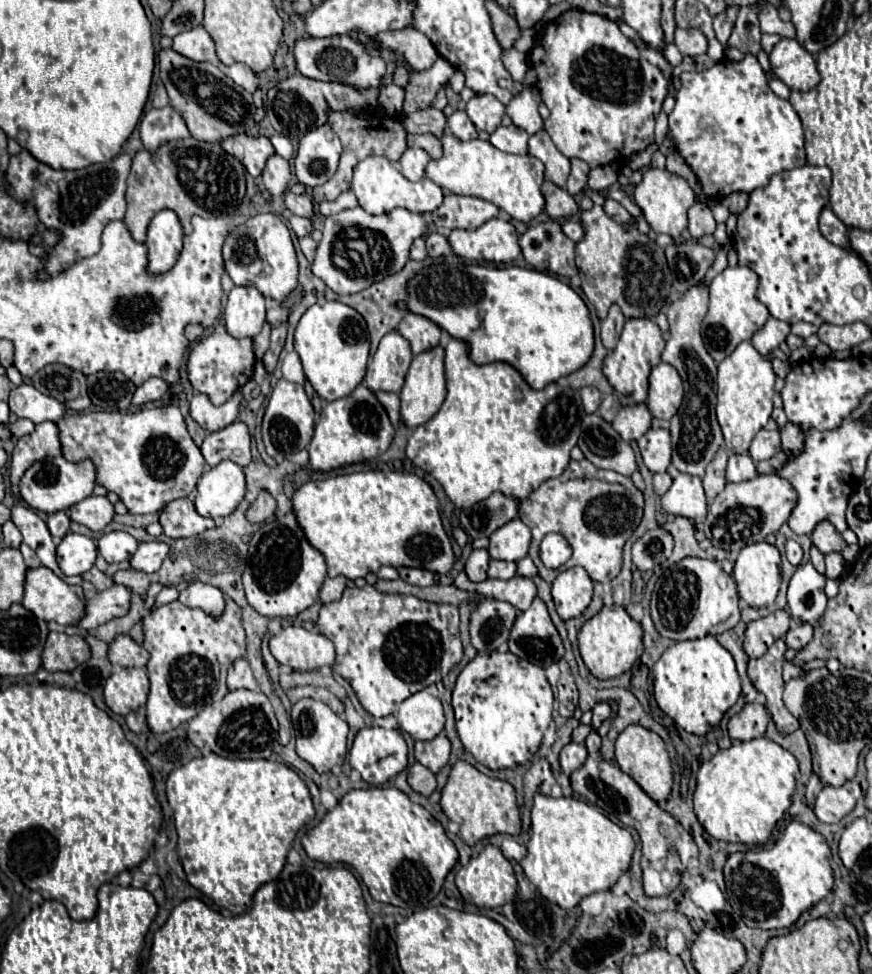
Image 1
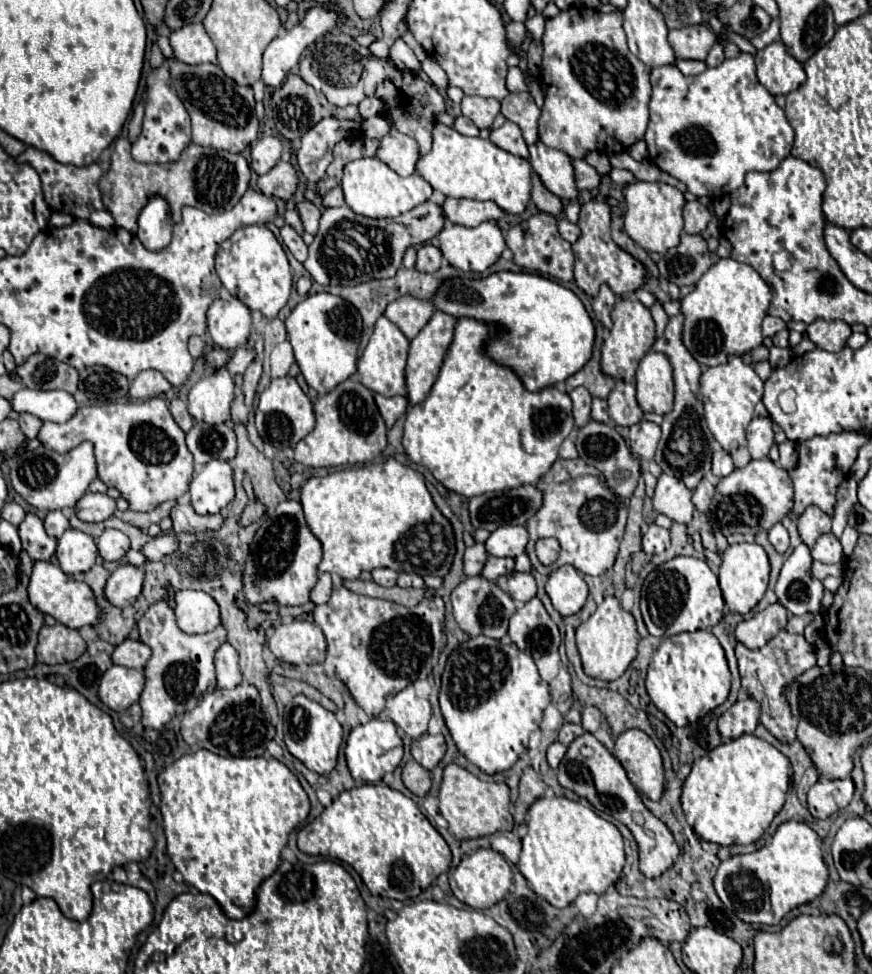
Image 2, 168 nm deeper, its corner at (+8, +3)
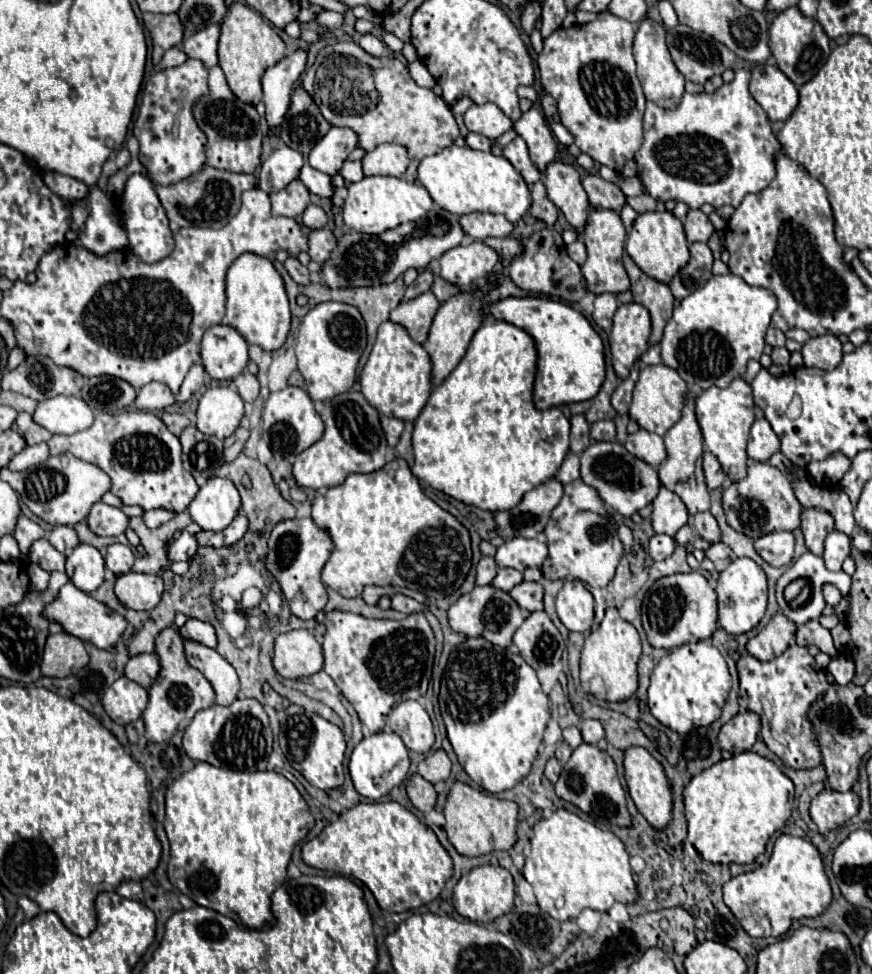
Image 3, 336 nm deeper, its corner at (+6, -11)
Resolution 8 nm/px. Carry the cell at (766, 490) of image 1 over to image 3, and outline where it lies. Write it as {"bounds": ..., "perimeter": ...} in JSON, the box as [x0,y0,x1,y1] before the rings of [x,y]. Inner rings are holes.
{"bounds":[722,462,802,538],"perimeter":[[[750,462],[748,476],[740,482],[732,482],[724,490],[722,504],[728,524],[750,538],[758,538],[774,530],[796,530],[800,526],[802,504],[794,494],[792,482],[782,470],[770,466],[768,462]]]}

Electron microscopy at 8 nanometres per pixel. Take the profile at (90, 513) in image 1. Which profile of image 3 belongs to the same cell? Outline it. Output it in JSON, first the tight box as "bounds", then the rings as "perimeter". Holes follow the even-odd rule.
{"bounds":[88,502,128,536],"perimeter":[[[96,502],[88,516],[88,526],[98,536],[118,536],[128,528],[128,516],[120,508]]]}

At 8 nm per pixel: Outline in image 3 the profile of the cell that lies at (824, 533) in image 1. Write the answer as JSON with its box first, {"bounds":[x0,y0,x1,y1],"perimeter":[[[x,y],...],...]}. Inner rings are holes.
{"bounds":[802,508,834,554],"perimeter":[[[804,508],[802,512],[802,532],[806,538],[806,546],[814,554],[824,552],[824,538],[834,530],[834,518],[826,510]]]}

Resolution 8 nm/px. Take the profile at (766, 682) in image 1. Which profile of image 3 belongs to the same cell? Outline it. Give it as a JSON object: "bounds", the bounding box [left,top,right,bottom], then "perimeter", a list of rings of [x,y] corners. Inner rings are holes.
{"bounds":[738,644,828,770],"perimeter":[[[790,644],[782,656],[770,662],[760,662],[754,656],[744,654],[738,660],[738,676],[738,700],[742,706],[762,718],[760,738],[782,760],[782,764],[796,770],[820,766],[822,752],[814,734],[814,726],[808,720],[808,710],[818,696],[826,694],[828,682],[826,672],[818,668],[814,656],[810,656],[808,650],[798,644]]]}

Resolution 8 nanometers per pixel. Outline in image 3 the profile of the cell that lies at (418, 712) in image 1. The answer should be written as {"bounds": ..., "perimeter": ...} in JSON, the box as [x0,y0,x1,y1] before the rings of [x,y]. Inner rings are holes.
{"bounds":[388,700,434,754],"perimeter":[[[406,700],[392,708],[388,714],[388,726],[402,738],[408,750],[426,754],[434,744],[432,720],[416,700]]]}

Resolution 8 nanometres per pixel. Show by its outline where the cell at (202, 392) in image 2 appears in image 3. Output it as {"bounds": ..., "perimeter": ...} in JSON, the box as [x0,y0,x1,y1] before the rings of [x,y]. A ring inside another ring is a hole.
{"bounds":[196,386,244,440],"perimeter":[[[216,386],[204,392],[196,410],[196,426],[204,434],[218,436],[220,440],[234,434],[244,416],[244,402],[230,386]]]}

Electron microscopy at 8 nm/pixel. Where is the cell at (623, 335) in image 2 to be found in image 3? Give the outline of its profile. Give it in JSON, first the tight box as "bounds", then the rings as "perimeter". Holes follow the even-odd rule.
{"bounds":[608,302,650,378],"perimeter":[[[638,302],[622,304],[614,314],[612,332],[608,338],[612,364],[620,378],[626,378],[630,374],[634,362],[648,348],[648,336],[650,336],[648,310]]]}

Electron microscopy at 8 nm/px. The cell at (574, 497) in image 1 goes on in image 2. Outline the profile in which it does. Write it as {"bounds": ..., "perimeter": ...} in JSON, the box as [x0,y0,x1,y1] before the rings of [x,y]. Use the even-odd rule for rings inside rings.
{"bounds":[526,458,628,576],"perimeter":[[[560,458],[554,462],[550,472],[536,482],[536,488],[542,492],[542,506],[526,522],[526,530],[530,534],[526,554],[530,556],[532,566],[540,574],[550,574],[564,564],[572,564],[576,570],[588,576],[600,576],[608,568],[612,568],[624,534],[628,510],[622,498],[608,490],[604,476],[596,468],[588,466],[582,458]],[[544,536],[556,536],[562,546],[560,558],[548,568],[542,566],[534,554],[534,542]]]}

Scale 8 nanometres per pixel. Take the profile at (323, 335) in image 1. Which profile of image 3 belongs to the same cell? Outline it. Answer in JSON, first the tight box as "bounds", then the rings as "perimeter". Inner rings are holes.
{"bounds":[296,302,366,400],"perimeter":[[[322,302],[312,308],[304,316],[296,340],[298,370],[306,380],[306,390],[310,398],[332,400],[334,396],[348,392],[356,382],[356,368],[364,348],[366,326],[358,308],[342,302]]]}

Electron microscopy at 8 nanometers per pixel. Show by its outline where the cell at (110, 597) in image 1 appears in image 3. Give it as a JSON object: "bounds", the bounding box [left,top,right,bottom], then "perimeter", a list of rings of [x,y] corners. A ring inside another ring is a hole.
{"bounds":[116,574,164,610],"perimeter":[[[122,574],[116,582],[116,596],[132,610],[152,610],[164,592],[162,576],[154,574]]]}

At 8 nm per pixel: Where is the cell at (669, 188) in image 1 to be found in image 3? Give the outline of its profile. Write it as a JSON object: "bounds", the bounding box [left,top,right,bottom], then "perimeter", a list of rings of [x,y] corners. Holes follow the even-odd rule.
{"bounds":[626,212,690,284],"perimeter":[[[644,212],[636,218],[634,230],[626,238],[626,252],[634,264],[650,278],[670,284],[670,280],[684,268],[690,260],[688,240],[682,222],[672,212]]]}

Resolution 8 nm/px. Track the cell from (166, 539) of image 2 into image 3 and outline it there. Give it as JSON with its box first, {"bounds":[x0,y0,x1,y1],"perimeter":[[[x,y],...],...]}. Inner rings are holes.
{"bounds":[168,528,198,562],"perimeter":[[[186,528],[186,530],[182,530],[182,532],[178,534],[178,538],[170,544],[170,548],[168,548],[168,558],[170,558],[172,562],[174,562],[174,560],[190,560],[190,558],[194,558],[196,550],[198,550],[198,542],[194,540],[194,532],[192,532],[190,528]]]}

